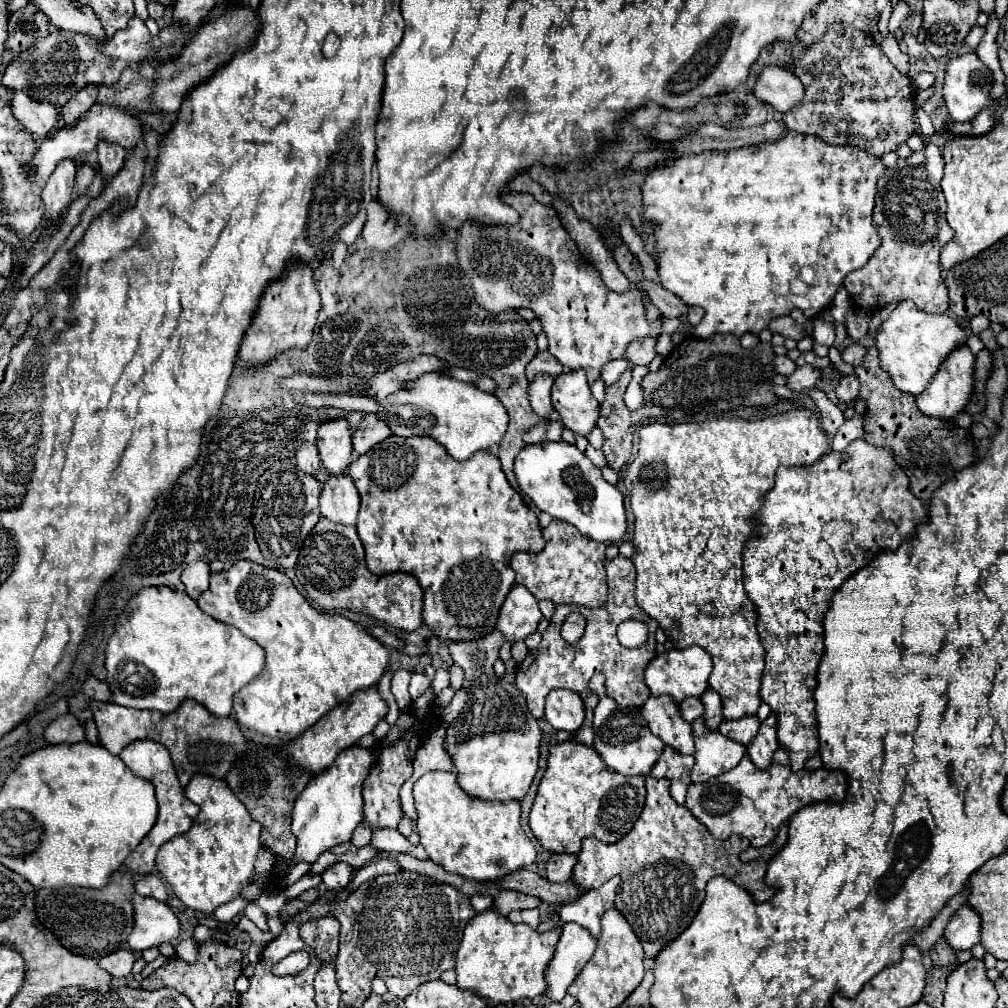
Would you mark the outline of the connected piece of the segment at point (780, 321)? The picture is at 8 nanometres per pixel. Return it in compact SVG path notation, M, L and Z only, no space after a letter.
M781 316L781 318L773 318L769 322L769 330L773 334L783 334L785 338L793 338L793 340L801 340L803 336L811 336L813 332L813 324L811 320L805 326L799 326L791 316Z

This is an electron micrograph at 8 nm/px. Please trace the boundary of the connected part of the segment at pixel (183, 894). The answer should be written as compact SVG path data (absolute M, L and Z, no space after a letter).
M197 774L185 786L185 796L199 806L199 818L195 820L195 824L193 824L193 828L189 832L171 838L165 846L161 846L161 850L157 854L157 870L173 886L175 894L179 896L179 900L185 906L189 906L189 908L193 908L197 912L211 914L217 906L227 904L227 902L239 898L241 896L241 890L245 886L249 886L249 884L257 884L259 888L267 886L267 890L269 890L271 878L267 874L263 874L263 876L257 878L257 872L255 872L257 852L261 850L261 840L259 840L261 824L255 822L249 816L247 808L229 790L229 786L225 784L225 780L217 780L217 778L211 778L211 776Z

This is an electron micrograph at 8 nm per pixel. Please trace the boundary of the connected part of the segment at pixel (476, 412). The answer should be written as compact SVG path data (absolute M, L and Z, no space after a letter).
M425 374L415 380L413 386L389 394L389 398L381 402L377 414L389 422L393 434L431 436L457 460L467 460L479 450L499 446L509 426L509 414L505 414L505 406L501 406L493 394L447 374Z

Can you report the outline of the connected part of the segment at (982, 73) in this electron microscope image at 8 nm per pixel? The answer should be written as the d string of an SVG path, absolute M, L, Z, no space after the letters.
M967 52L963 56L953 58L947 64L945 82L943 82L943 98L947 106L947 116L955 122L965 122L965 120L975 118L985 108L991 110L993 116L997 116L1001 100L991 98L991 88L993 88L993 72L981 62L977 52Z

